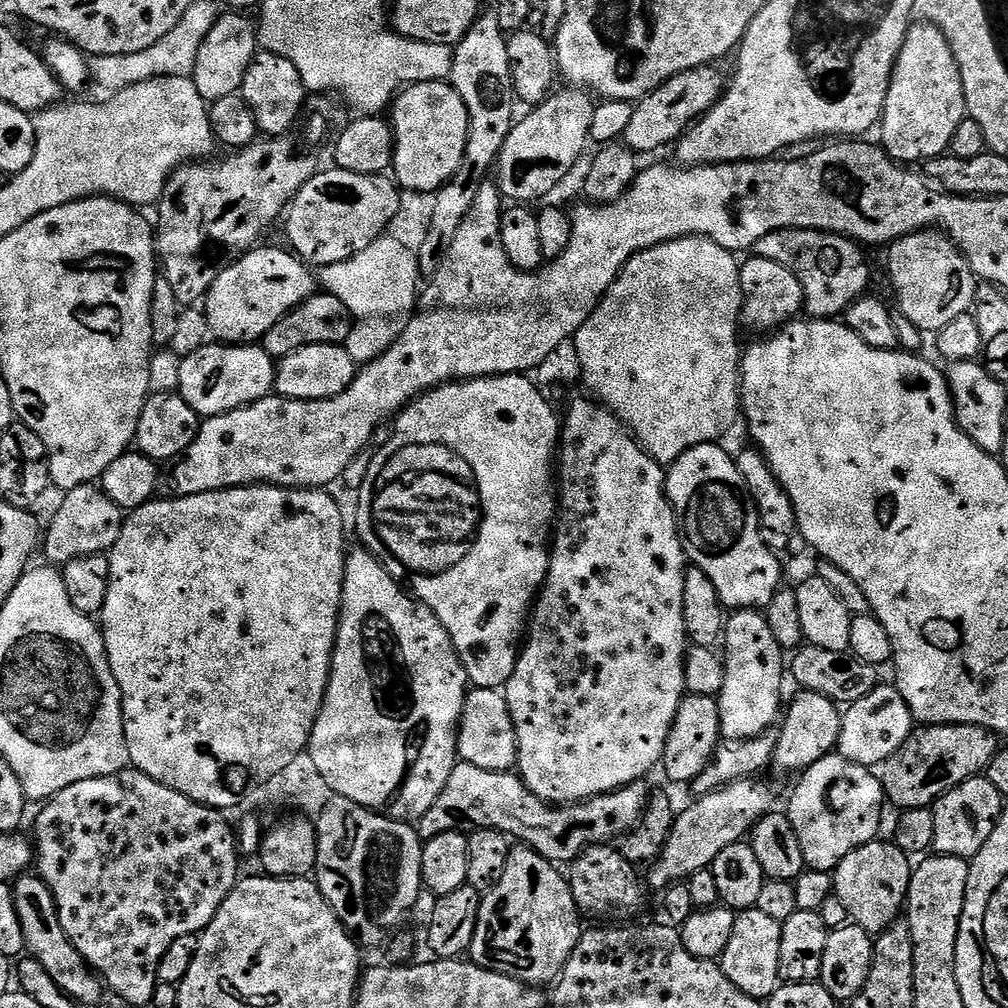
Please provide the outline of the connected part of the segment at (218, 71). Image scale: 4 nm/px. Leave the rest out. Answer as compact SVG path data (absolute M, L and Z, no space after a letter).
M236 10L225 11L214 22L214 30L206 34L202 50L198 50L198 62L194 66L192 81L198 86L198 94L205 102L237 95L246 78L246 70L258 51L258 32L247 20L247 15Z

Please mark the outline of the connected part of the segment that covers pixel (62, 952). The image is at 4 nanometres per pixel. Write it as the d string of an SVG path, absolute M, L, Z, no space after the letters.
M36 874L18 876L12 884L12 893L14 906L18 906L18 922L22 922L22 938L27 955L42 962L46 974L50 974L64 995L76 1001L77 1005L98 1003L106 996L105 985L66 938L66 930L62 930L62 922L58 918L58 906L46 882Z

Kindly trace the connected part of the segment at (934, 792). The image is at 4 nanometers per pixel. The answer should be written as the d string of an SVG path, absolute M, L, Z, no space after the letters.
M929 724L913 731L910 738L879 769L880 784L889 805L897 804L897 809L931 808L936 799L966 782L970 778L987 773L990 762L998 751L998 737L995 732L973 724Z

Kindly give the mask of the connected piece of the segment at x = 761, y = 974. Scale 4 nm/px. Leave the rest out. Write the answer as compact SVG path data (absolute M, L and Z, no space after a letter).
M745 908L734 922L734 931L730 934L730 943L719 958L720 969L750 998L764 1002L773 996L780 987L780 971L778 970L778 950L782 946L782 930L774 918L762 914L762 910Z

